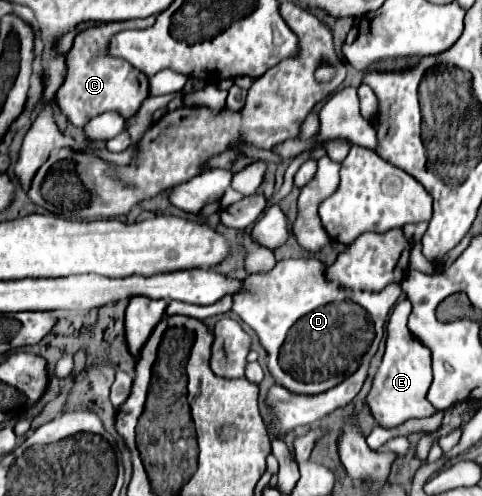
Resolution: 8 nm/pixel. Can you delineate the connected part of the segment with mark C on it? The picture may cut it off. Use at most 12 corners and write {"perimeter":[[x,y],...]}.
{"perimeter":[[156,16],[80,30],[56,104],[76,128],[116,110],[132,118],[148,78],[102,56],[110,34]]}

